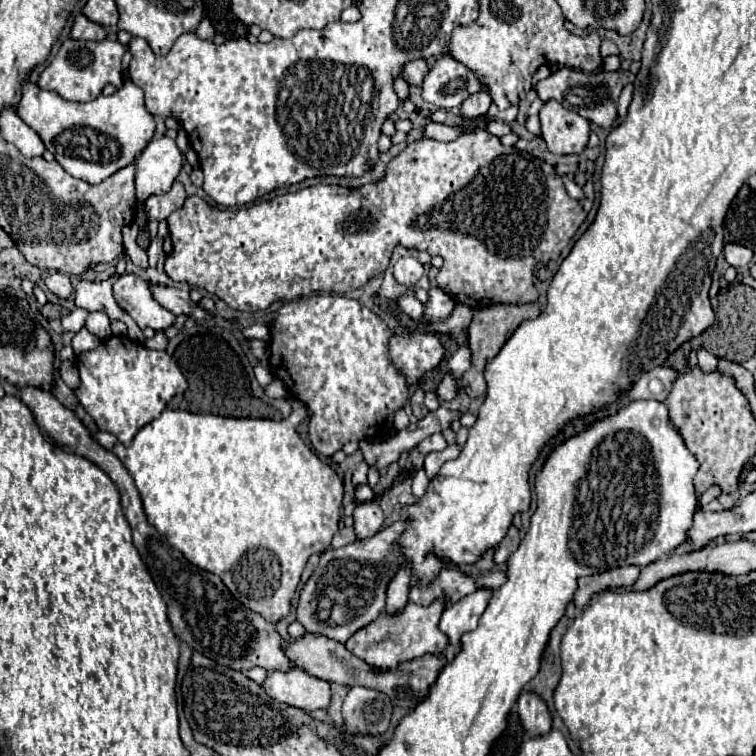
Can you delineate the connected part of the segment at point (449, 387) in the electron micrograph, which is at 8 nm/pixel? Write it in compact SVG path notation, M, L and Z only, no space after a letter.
M445 374L445 378L441 380L441 384L437 388L437 394L439 394L439 398L443 398L447 402L453 400L457 396L457 380L451 374Z

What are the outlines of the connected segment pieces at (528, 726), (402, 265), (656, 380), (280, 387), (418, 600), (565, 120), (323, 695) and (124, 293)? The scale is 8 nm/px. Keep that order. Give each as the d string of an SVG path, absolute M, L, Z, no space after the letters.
M521 692L517 700L519 720L529 736L543 736L551 732L551 716L547 704L533 692Z
M413 256L399 258L397 264L393 266L393 276L403 286L417 284L417 280L421 278L421 274L423 274L423 264L417 258L413 258Z
M657 366L651 372L643 374L633 388L627 392L629 398L633 400L665 400L667 394L671 392L671 386L677 378L677 370L667 368L667 366Z
M275 378L275 380L265 388L265 394L271 396L271 398L285 398L285 396L287 396L287 388L285 388L285 384L283 384L279 378Z
M453 566L453 568L441 570L439 576L429 586L425 586L425 588L413 586L409 600L415 604L421 604L421 606L429 606L433 600L445 600L447 606L453 606L463 596L473 594L477 590L479 590L477 582Z
M549 100L539 110L541 136L553 154L575 154L587 146L589 120L577 112L563 108L557 100Z
M269 670L263 690L277 702L301 710L327 710L331 702L329 682L313 678L301 670Z
M123 274L113 284L113 296L117 304L129 312L129 316L137 322L141 330L143 328L167 330L175 322L175 316L169 314L169 310L153 302L149 286L145 286L145 280L135 274Z

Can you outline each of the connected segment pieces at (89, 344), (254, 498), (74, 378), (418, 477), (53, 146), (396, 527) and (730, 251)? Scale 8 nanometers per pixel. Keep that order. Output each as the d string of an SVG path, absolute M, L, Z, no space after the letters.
M81 328L75 336L73 336L73 340L71 340L71 348L73 348L73 352L75 352L75 356L79 356L79 354L83 354L83 352L89 352L89 350L95 350L99 346L99 338L97 336L93 336L89 330L85 330L85 328Z
M293 397L289 398L289 402L292 405L292 413L283 420L223 418L223 416L213 416L213 414L191 414L185 410L163 410L159 418L155 418L153 422L149 422L135 434L129 448L123 444L115 444L115 448L113 448L113 452L123 460L125 468L129 470L129 474L135 480L135 486L141 494L143 508L145 508L149 522L157 528L157 532L161 536L165 536L169 546L181 550L185 554L185 558L189 558L189 562L193 562L201 570L209 570L209 572L217 574L241 604L245 604L253 612L261 614L267 622L277 622L289 614L291 598L293 598L293 592L301 580L305 562L309 560L311 554L323 552L331 544L331 538L339 530L337 524L339 524L341 500L343 500L343 482L337 476L337 472L325 460L321 460L297 434L297 426L308 417L305 405Z
M66 360L61 363L60 377L71 389L75 390L78 388L80 379L74 362Z
M423 468L417 470L413 476L412 482L412 493L415 498L419 499L425 494L428 483L429 479L426 476L425 470Z
M25 80L15 112L41 136L45 148L55 156L65 172L89 184L103 182L119 168L131 164L151 142L155 132L155 120L145 110L143 90L131 80L127 80L115 94L101 94L91 102L71 102Z
M399 520L367 540L355 540L343 548L325 552L309 580L301 586L299 604L295 606L297 622L307 632L347 642L357 630L377 620L385 608L387 584L405 562L405 556L395 546L403 530L405 522Z
M725 244L723 254L725 254L725 260L735 268L749 264L753 258L753 252L745 246L739 246L739 244Z

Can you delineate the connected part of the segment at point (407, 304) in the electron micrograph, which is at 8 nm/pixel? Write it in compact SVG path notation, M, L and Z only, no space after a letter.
M411 294L399 296L399 298L397 298L397 304L399 304L399 308L401 308L405 314L409 314L411 318L417 318L417 316L423 314L423 304L421 304L417 298L413 298Z

